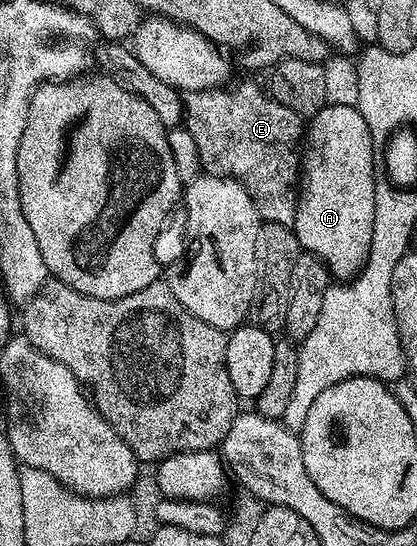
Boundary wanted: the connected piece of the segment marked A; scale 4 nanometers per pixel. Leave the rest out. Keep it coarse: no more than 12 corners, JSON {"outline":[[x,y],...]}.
{"outline":[[357,106],[309,119],[298,245],[338,280],[366,267],[372,132]]}

